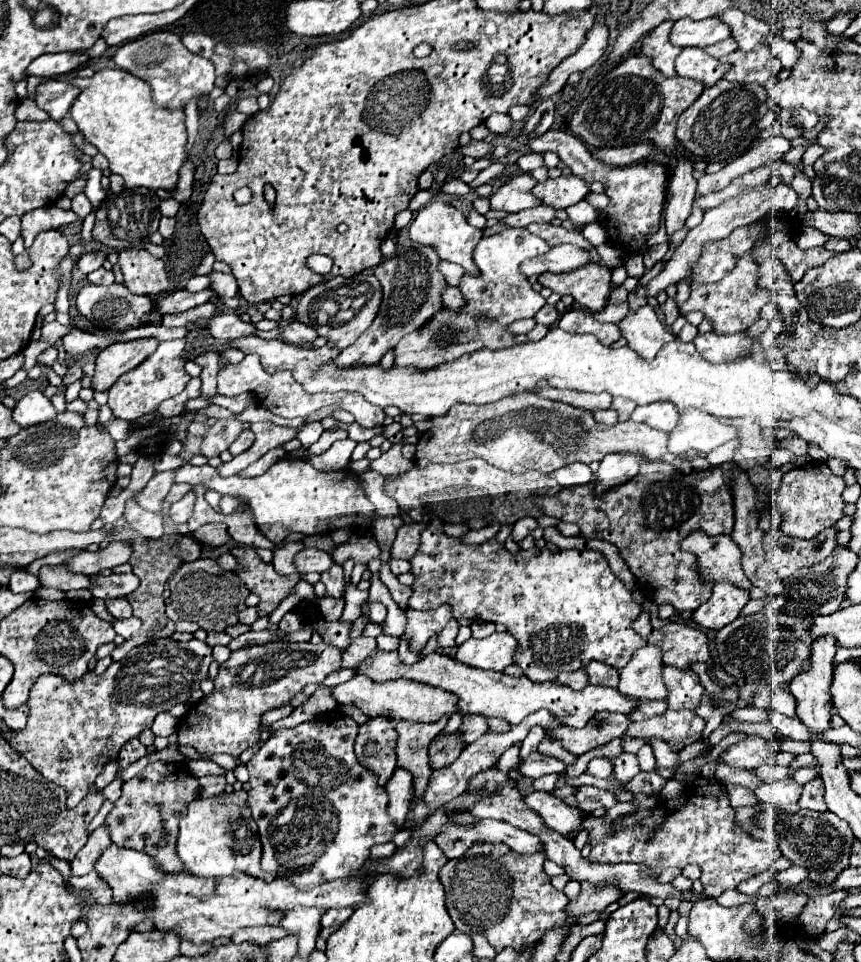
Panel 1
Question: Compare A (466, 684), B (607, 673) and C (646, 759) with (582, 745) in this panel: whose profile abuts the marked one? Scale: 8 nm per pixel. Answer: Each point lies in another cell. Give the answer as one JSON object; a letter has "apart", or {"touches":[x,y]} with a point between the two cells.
{"A":{"touches":[592,717]},"B":"apart","C":"apart"}

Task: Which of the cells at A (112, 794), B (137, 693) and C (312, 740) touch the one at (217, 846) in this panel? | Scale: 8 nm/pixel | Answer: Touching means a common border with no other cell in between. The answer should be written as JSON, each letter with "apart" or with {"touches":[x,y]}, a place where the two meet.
{"A":"apart","B":"apart","C":{"touches":[259,837]}}

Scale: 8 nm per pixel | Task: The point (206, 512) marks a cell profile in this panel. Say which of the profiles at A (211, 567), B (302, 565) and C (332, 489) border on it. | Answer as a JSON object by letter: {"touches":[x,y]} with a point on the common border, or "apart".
{"A":"apart","B":"apart","C":{"touches":[200,484]}}

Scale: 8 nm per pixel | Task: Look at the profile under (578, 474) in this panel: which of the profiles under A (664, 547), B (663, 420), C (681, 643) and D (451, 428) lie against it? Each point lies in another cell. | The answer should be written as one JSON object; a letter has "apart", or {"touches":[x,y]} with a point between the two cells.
{"A":{"touches":[577,485]},"B":"apart","C":"apart","D":{"touches":[568,464]}}

